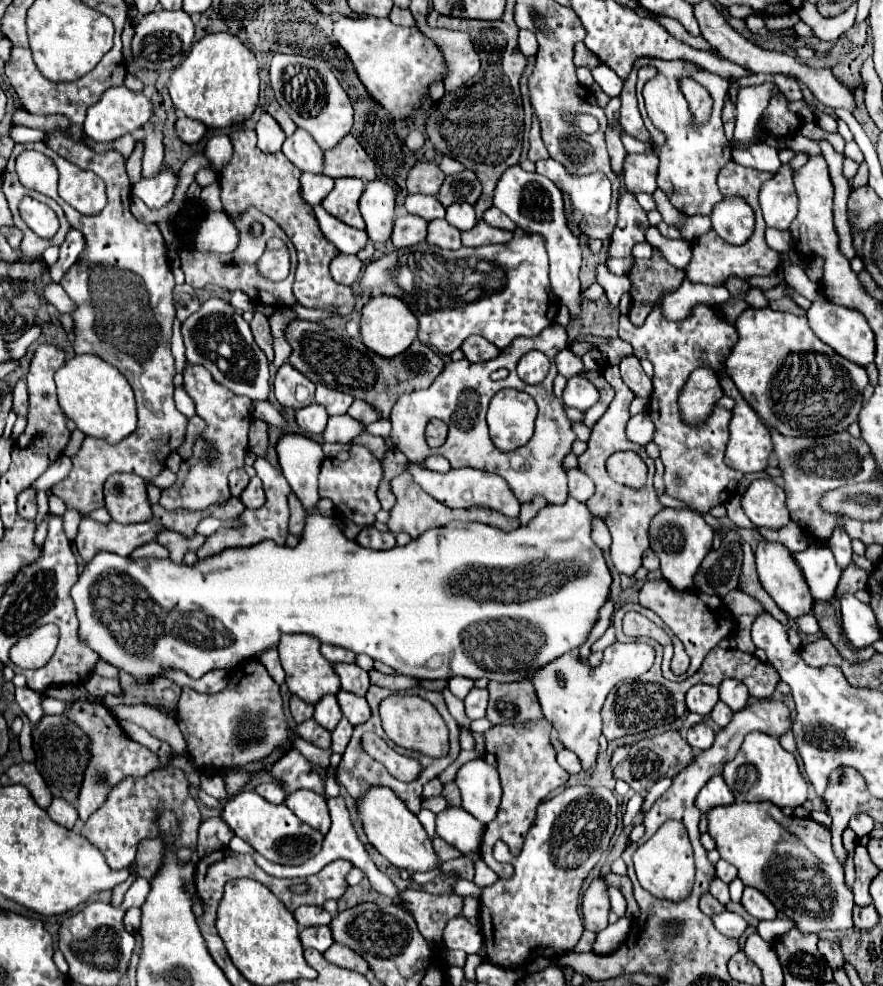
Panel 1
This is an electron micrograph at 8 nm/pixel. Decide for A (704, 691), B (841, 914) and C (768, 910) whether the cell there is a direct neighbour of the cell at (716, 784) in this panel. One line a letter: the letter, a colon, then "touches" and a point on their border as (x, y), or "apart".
A: apart
B: touches (719, 805)
C: apart

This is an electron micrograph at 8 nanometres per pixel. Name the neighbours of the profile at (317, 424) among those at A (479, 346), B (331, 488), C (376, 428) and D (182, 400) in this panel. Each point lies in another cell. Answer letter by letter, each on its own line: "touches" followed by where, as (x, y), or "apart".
A: apart
B: apart
C: apart
D: apart

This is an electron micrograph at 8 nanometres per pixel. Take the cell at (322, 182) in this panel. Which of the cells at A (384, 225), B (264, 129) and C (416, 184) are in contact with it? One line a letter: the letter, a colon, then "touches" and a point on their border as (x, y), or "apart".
A: apart
B: apart
C: apart

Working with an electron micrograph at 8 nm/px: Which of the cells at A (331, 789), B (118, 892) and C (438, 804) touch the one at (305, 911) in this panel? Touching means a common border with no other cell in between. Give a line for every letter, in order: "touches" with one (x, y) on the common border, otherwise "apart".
A: apart
B: apart
C: apart

